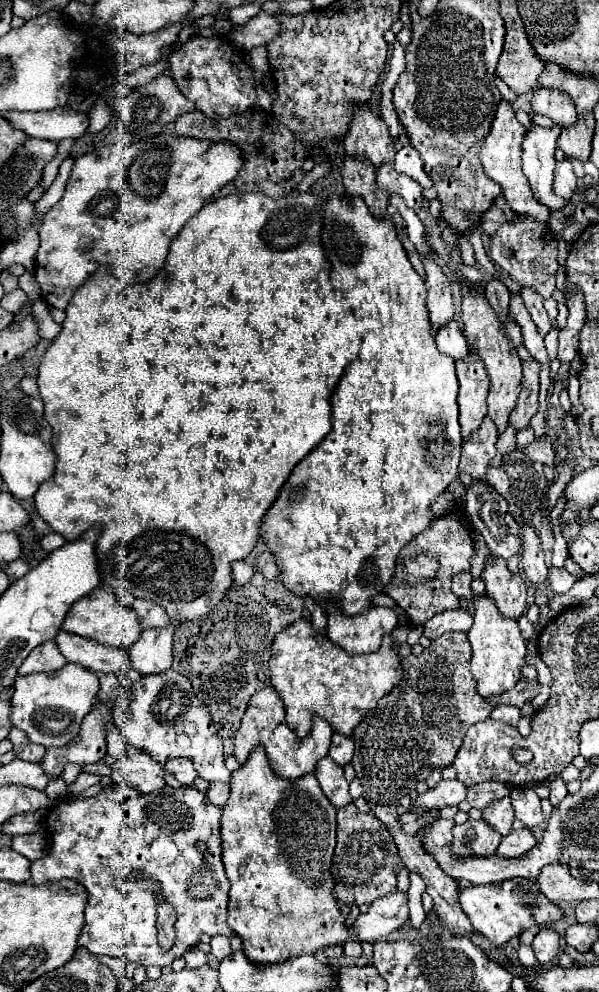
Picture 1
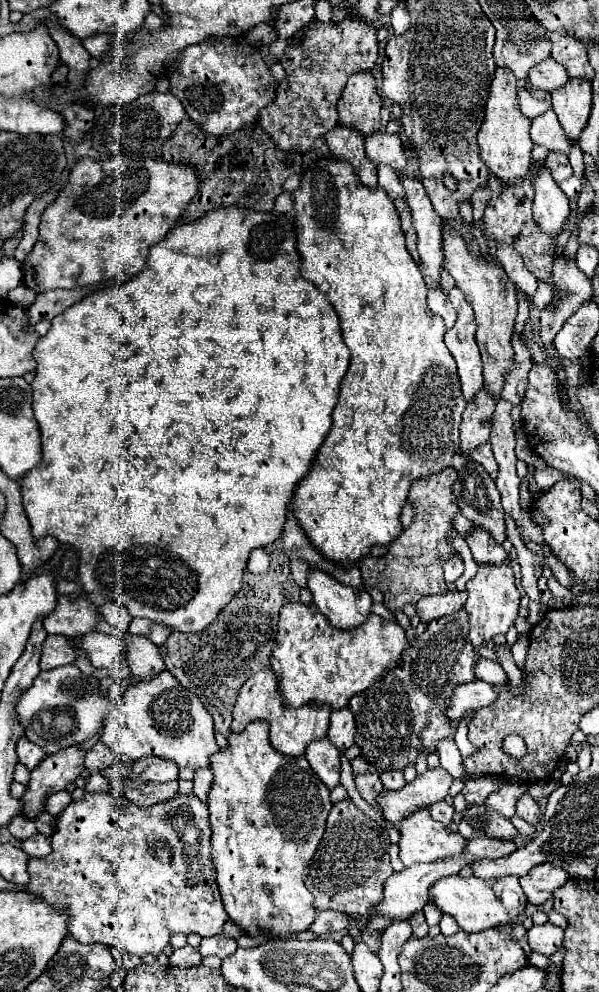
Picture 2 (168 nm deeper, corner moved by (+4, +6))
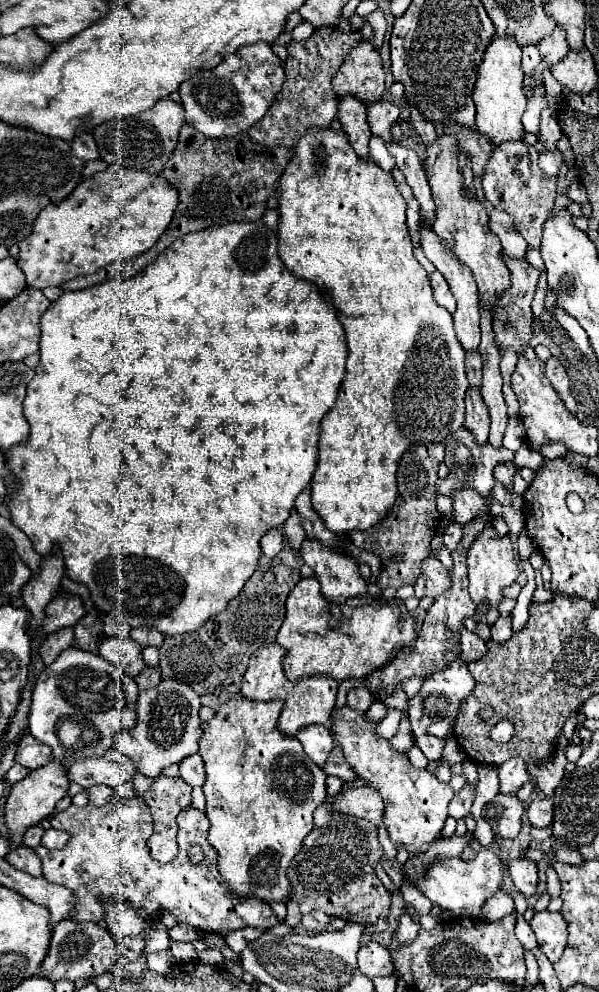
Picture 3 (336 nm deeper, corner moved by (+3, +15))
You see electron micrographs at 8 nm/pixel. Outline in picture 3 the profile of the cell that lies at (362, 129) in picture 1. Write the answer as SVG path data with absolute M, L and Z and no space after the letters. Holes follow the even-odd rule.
M367 40L357 44L347 54L341 68L333 76L333 90L337 92L337 96L353 94L365 104L381 98L381 94L385 92L383 84L385 74L381 66L381 56Z

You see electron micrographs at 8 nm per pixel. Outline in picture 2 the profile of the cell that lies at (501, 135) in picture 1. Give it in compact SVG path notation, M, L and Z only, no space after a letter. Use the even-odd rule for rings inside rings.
M496 69L488 103L486 103L486 117L478 131L478 147L480 159L484 165L496 175L502 183L514 183L530 171L532 165L532 141L530 141L530 119L522 115L516 101L516 77L508 69Z

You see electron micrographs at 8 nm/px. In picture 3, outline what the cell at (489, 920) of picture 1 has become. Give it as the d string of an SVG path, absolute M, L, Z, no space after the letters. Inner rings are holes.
M481 848L475 860L463 860L463 858L445 858L435 860L423 876L411 880L415 888L419 888L433 904L439 904L443 910L451 910L455 916L467 916L477 918L481 914L483 904L487 898L491 898L503 884L503 868L497 854L493 854L487 848Z

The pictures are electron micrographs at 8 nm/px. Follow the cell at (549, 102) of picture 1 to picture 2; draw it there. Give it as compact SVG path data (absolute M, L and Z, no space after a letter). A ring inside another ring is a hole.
M546 59L530 69L528 81L536 91L540 91L544 95L552 95L556 89L560 89L560 87L564 87L564 83L568 83L568 73L564 71L564 67L560 63Z

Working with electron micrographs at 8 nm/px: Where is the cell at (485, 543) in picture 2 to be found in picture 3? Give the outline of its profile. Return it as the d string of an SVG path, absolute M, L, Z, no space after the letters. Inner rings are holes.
M473 488L457 490L451 494L451 498L453 498L453 516L461 526L469 524L479 514L485 514L485 500L481 500L481 496L473 492Z

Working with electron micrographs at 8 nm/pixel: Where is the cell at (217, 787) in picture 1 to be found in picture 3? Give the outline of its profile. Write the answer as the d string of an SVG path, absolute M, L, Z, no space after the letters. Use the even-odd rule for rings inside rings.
M193 754L189 758L185 758L181 764L179 764L179 770L181 770L181 776L183 780L189 784L189 786L203 786L205 782L205 768L203 768L203 760L199 754Z

